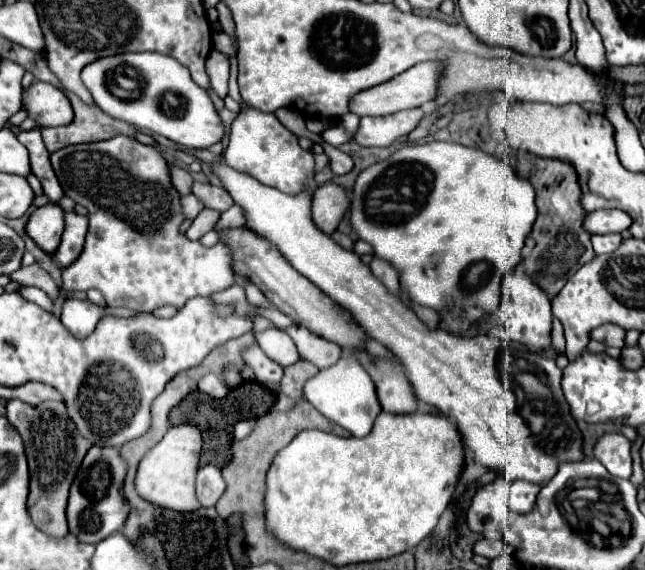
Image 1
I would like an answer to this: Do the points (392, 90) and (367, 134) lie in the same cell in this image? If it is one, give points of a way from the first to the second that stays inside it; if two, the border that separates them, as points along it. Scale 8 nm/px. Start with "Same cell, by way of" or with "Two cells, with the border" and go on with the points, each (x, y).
Two cells, with the border (361, 118), (365, 116), (383, 117), (392, 113), (397, 113), (398, 111), (403, 111), (404, 109), (411, 109), (414, 107), (421, 106), (425, 107)

